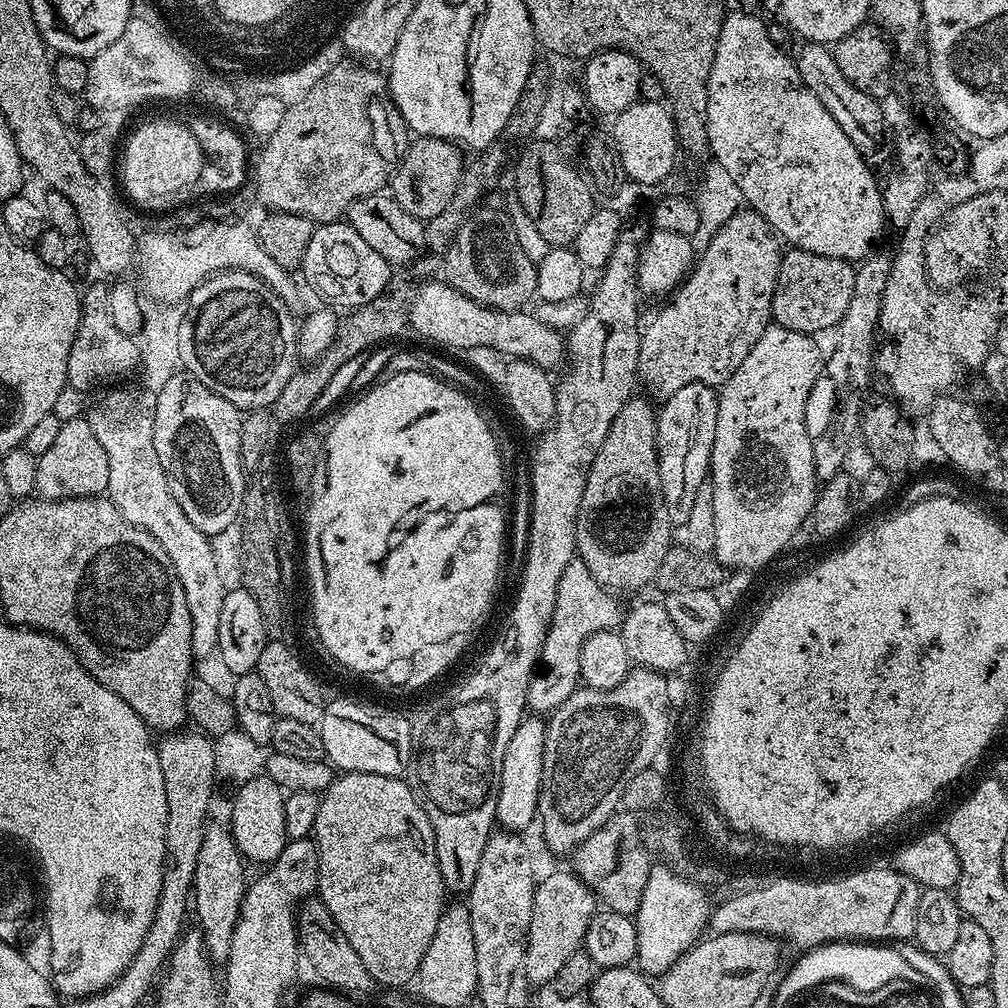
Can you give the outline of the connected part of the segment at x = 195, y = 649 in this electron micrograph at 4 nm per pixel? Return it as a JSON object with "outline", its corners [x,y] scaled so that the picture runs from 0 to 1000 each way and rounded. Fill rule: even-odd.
{"outline":[[[116,385],[104,388],[91,403],[86,406],[85,416],[97,434],[101,446],[105,446],[105,458],[109,458],[109,478],[107,479],[106,495],[125,514],[125,518],[135,520],[145,530],[149,530],[165,546],[169,558],[175,566],[177,577],[181,577],[181,585],[185,589],[185,601],[188,603],[190,614],[190,650],[198,651],[211,650],[214,647],[216,637],[216,616],[220,614],[220,597],[224,584],[216,579],[214,567],[219,563],[213,556],[210,549],[211,537],[203,532],[185,510],[181,510],[181,502],[169,490],[169,482],[165,470],[161,466],[161,458],[157,458],[157,446],[153,446],[153,411],[156,410],[156,388],[147,385]]]}

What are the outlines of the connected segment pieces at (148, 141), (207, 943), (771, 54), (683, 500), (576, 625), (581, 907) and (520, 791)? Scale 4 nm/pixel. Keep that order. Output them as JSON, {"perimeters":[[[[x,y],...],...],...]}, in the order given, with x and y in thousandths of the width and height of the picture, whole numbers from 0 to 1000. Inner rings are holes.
{"perimeters":[[[[151,119],[148,123],[143,123],[140,127],[135,127],[131,131],[131,136],[127,139],[127,144],[121,147],[121,163],[123,159],[123,190],[136,202],[139,206],[148,206],[151,210],[163,210],[167,206],[167,202],[171,202],[174,198],[179,198],[186,192],[189,187],[193,188],[198,181],[200,173],[200,165],[202,164],[202,154],[198,152],[196,141],[192,137],[189,126],[186,122],[178,123],[175,119]]],[[[213,815],[207,816],[202,823],[200,840],[196,842],[196,859],[192,859],[192,909],[198,912],[197,924],[202,931],[202,939],[207,949],[218,954],[225,949],[230,938],[232,919],[238,910],[238,900],[242,894],[244,872],[242,873],[243,854],[230,834],[230,826]]],[[[730,8],[721,13],[716,22],[716,30],[712,38],[712,46],[708,54],[708,62],[704,65],[704,77],[700,85],[700,129],[702,130],[702,140],[706,146],[705,154],[708,159],[715,162],[720,167],[729,181],[732,188],[737,194],[737,201],[745,209],[752,211],[759,220],[766,225],[766,229],[779,243],[787,246],[795,246],[804,252],[815,252],[819,256],[835,256],[842,260],[852,260],[858,254],[865,253],[867,244],[873,238],[873,233],[879,227],[879,215],[877,213],[877,192],[874,184],[869,183],[869,175],[866,168],[847,149],[847,141],[839,137],[839,132],[835,130],[835,125],[827,121],[827,116],[812,97],[808,97],[806,90],[796,81],[796,73],[792,73],[790,61],[785,55],[782,56],[766,41],[766,36],[762,33],[762,28],[758,25],[758,20],[750,12],[737,12]]],[[[686,381],[677,383],[677,387],[654,402],[651,415],[653,470],[657,474],[659,501],[669,522],[680,520],[688,505],[692,482],[703,475],[713,398],[711,386],[707,382]]],[[[568,554],[562,565],[558,565],[558,574],[554,577],[554,593],[550,597],[550,609],[542,629],[542,637],[536,646],[535,666],[524,679],[523,701],[532,708],[551,706],[576,678],[575,650],[581,633],[594,627],[611,625],[615,622],[617,602],[604,584],[591,576],[589,569],[581,565],[581,558]]],[[[548,865],[540,874],[535,874],[530,883],[526,923],[520,939],[519,967],[524,967],[533,978],[547,977],[565,946],[576,943],[581,923],[591,908],[591,888],[571,870],[570,865]]],[[[528,708],[516,715],[510,724],[502,748],[498,752],[496,783],[492,797],[492,817],[509,827],[519,826],[519,821],[529,820],[534,807],[534,788],[538,780],[538,744],[542,740],[542,718],[535,709]]]]}

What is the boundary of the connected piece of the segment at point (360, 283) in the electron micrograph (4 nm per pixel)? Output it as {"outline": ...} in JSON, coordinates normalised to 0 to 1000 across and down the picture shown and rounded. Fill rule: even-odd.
{"outline":[[[330,220],[311,225],[300,271],[310,281],[311,288],[326,298],[326,303],[334,302],[329,304],[350,308],[382,293],[384,286],[381,285],[389,274],[388,269],[390,267],[383,256],[375,252],[346,221]]]}

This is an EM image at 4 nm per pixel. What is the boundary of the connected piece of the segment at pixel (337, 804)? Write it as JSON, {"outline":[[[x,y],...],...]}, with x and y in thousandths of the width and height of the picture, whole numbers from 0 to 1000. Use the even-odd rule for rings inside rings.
{"outline":[[[343,766],[334,769],[317,791],[312,832],[315,839],[315,891],[321,896],[323,903],[327,903],[334,921],[341,929],[341,936],[353,943],[355,950],[359,950],[359,958],[363,958],[365,965],[373,971],[374,977],[397,982],[402,979],[400,976],[405,976],[408,972],[410,975],[414,971],[423,942],[427,942],[427,931],[431,931],[431,923],[435,923],[435,911],[442,900],[442,892],[440,893],[442,882],[435,859],[433,828],[427,819],[427,812],[423,812],[423,804],[417,799],[409,783],[400,773],[392,770],[362,766]]]}

